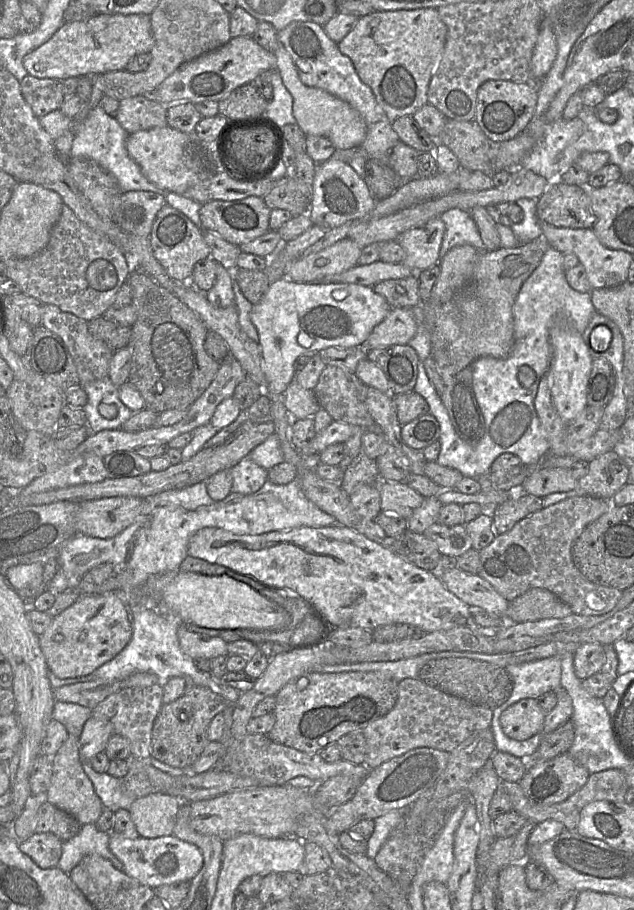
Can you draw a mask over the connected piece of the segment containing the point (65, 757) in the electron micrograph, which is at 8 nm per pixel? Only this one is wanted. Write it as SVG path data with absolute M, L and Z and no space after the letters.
M69 734L60 750L53 756L51 782L44 800L73 816L81 825L95 824L104 811L102 801L83 770L79 755L79 737Z

